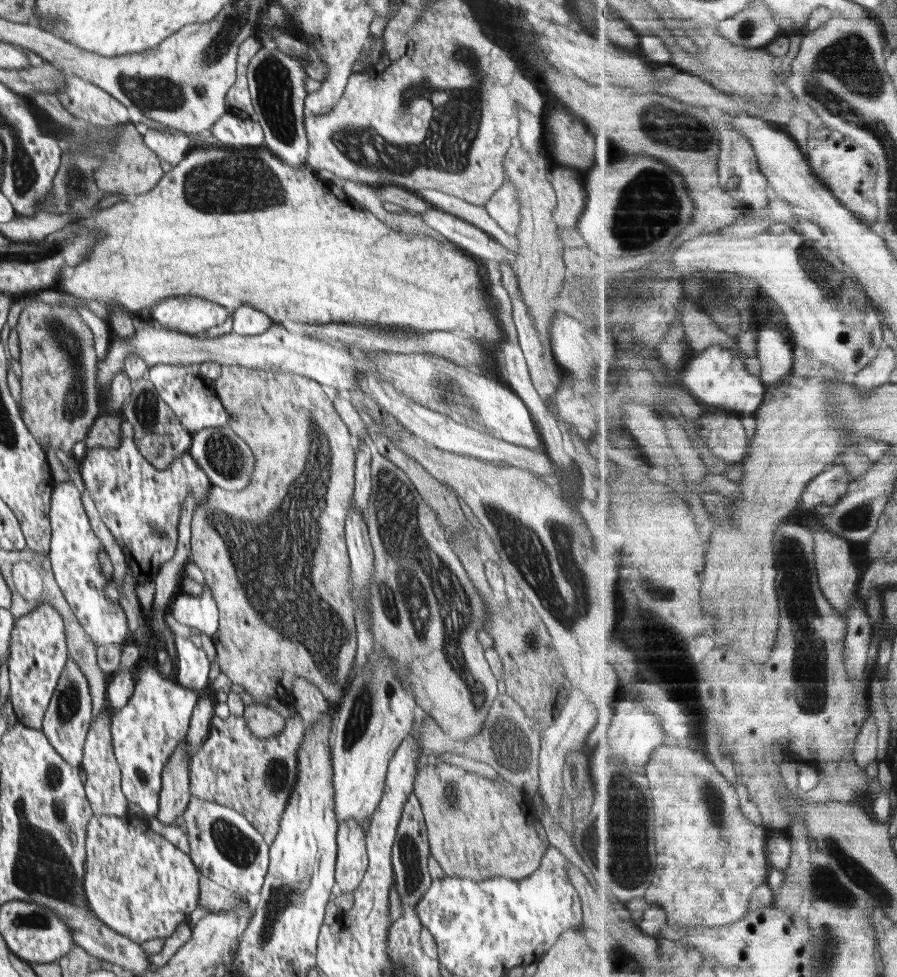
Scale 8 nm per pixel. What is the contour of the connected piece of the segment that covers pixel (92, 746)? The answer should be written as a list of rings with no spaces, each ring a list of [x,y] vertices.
[[[106,704],[98,717],[92,716],[90,728],[86,733],[86,739],[84,739],[84,755],[82,755],[80,768],[86,772],[85,793],[89,800],[89,806],[93,810],[93,815],[125,817],[133,808],[121,789],[121,770],[116,755],[114,755],[112,727],[110,727],[113,711]]]

